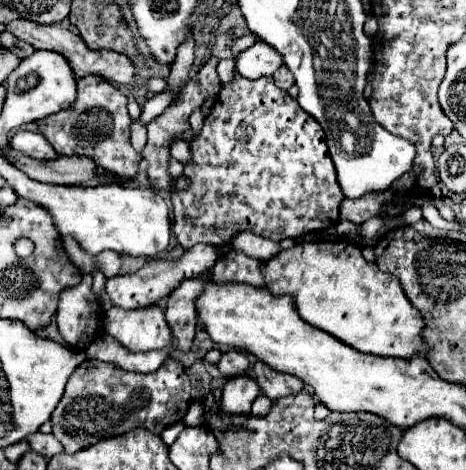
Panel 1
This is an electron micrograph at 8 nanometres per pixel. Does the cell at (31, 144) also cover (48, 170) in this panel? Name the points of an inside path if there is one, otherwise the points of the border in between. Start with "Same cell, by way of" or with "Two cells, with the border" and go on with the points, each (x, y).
Two cells, with the border (10, 147), (12, 149), (15, 149), (16, 151), (19, 151), (21, 154), (29, 155), (30, 157), (33, 157), (37, 160), (54, 160), (57, 156)

